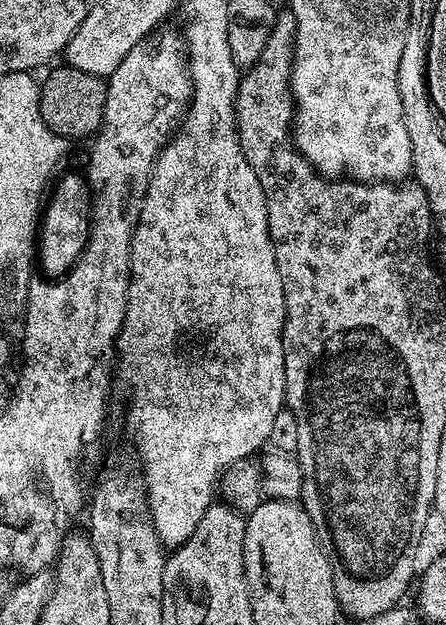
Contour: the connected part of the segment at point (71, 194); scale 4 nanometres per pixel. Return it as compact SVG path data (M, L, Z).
M81 173L64 175L58 182L55 181L53 188L40 222L38 255L40 254L40 264L44 270L42 272L47 277L60 278L73 268L86 248L90 234L93 200L90 186Z

